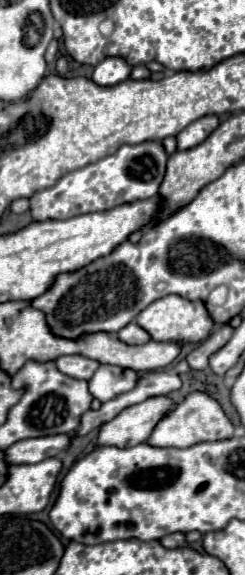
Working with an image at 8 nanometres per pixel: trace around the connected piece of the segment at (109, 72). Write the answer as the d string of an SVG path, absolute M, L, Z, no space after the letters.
M106 57L100 65L94 67L92 81L102 85L102 87L116 85L118 81L126 81L128 79L130 69L132 67L124 59L120 59L120 57Z

